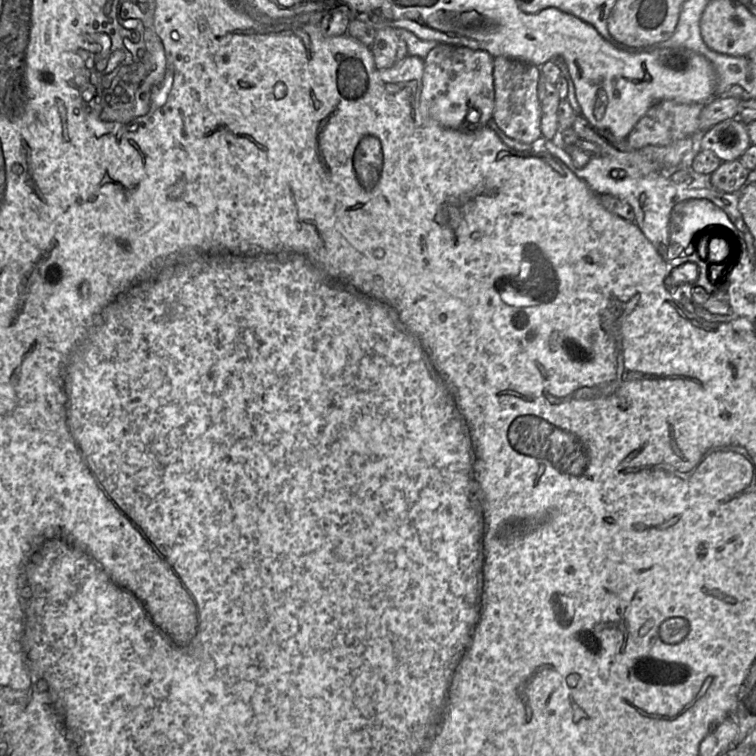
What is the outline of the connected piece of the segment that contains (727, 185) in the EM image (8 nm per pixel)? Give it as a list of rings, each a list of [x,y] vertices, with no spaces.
[[[739,160],[722,162],[722,164],[707,177],[707,184],[717,191],[737,193],[747,183],[749,170]]]

